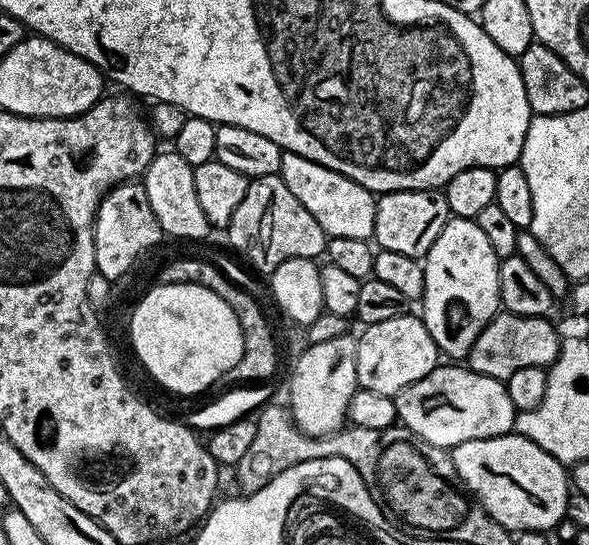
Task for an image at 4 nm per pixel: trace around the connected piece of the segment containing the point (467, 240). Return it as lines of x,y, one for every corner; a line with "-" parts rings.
448,217
445,228
433,240
423,263
421,317
437,348
451,360
466,359
473,340
481,336
487,323
500,313
499,263
501,259
489,248
485,232
470,218

